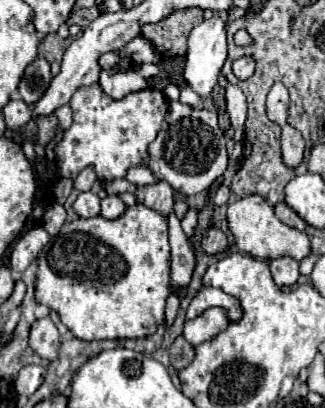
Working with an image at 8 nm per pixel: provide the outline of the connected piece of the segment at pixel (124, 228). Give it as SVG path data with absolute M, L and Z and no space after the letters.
M136 204L126 208L126 212L116 220L104 220L102 216L94 218L78 218L74 222L66 222L56 238L52 238L38 256L38 272L36 272L36 302L56 310L60 314L62 324L80 340L116 340L116 338L146 338L156 332L158 324L164 322L164 300L170 294L170 248L168 248L168 222L156 210L146 208L144 204Z

